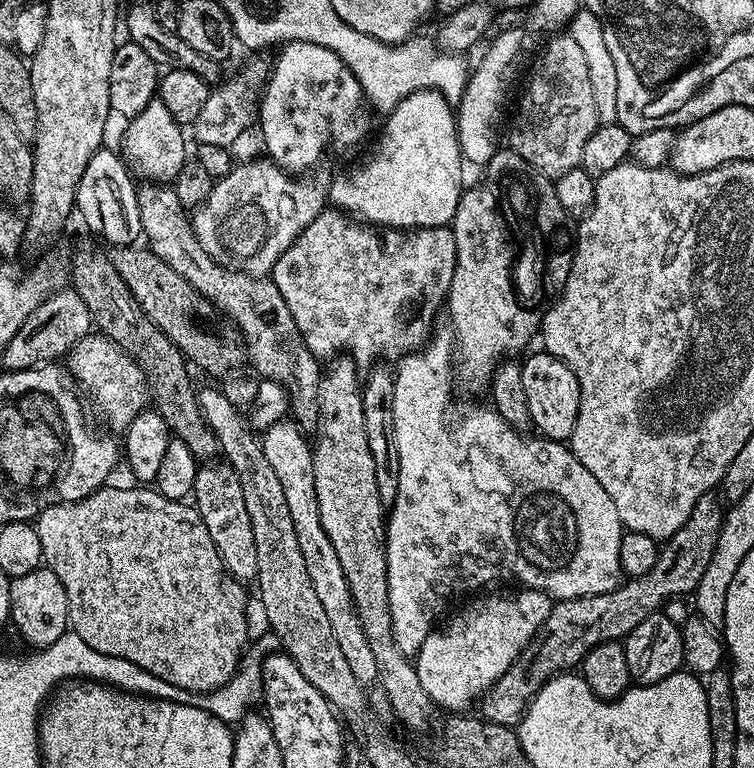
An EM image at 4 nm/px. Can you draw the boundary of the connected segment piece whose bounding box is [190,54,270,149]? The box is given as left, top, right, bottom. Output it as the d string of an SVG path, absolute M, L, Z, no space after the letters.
M253 55L253 60L248 60L244 64L244 69L237 74L233 80L225 79L217 83L209 91L206 103L198 113L198 118L190 125L190 132L196 135L195 143L206 146L222 146L231 149L232 144L240 140L240 135L248 127L255 125L258 120L258 109L260 98L264 94L264 88L268 85L268 73L270 71L269 61L262 58L263 55Z

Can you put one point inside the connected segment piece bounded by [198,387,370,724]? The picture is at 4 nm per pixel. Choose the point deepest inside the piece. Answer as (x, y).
(289, 602)

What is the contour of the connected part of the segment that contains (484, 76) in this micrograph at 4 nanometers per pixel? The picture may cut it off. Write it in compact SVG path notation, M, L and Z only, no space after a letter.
M524 28L511 29L500 33L490 40L480 65L471 69L465 92L458 103L456 133L460 143L460 153L469 165L487 166L490 158L494 158L498 141L496 131L500 128L500 119L504 116L504 107L512 96L512 87L520 76L520 67L532 48L532 40Z

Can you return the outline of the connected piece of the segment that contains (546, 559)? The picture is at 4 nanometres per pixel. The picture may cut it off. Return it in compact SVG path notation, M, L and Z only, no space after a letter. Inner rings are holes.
M444 326L444 328L437 327L433 331L429 341L423 348L408 353L399 361L400 365L395 365L394 375L396 381L394 382L394 443L398 446L398 490L396 491L396 497L394 502L390 506L390 511L386 516L386 539L384 541L384 553L386 554L386 582L388 583L388 601L390 602L390 622L392 623L392 629L394 630L394 642L398 642L398 650L402 650L402 654L409 658L415 657L416 651L422 646L422 642L426 642L426 638L434 630L432 624L436 620L436 615L451 602L455 596L460 596L463 592L467 594L475 593L483 584L488 584L491 580L520 580L519 582L525 588L537 588L540 592L544 592L547 596L551 596L553 601L558 600L573 600L574 598L582 598L583 596L593 596L594 594L606 594L610 590L614 590L622 582L622 573L620 570L620 543L625 534L625 526L618 518L618 509L614 507L614 502L610 498L610 494L606 494L606 490L602 490L602 482L598 482L598 478L594 478L594 474L590 474L590 470L586 470L586 466L582 466L582 462L578 462L578 458L572 452L571 447L567 443L558 440L549 440L547 438L541 438L539 435L531 434L532 436L520 436L524 435L521 429L515 428L514 425L508 424L503 418L496 413L496 409L491 406L485 406L485 408L464 408L460 412L458 405L452 401L452 380L454 384L454 341L452 338L451 327ZM538 492L556 492L558 496L564 496L568 500L568 556L566 554L560 554L560 550L556 550L556 530L554 530L554 512L546 512L546 504L548 500L554 500L554 498L548 498L550 494L538 494Z

